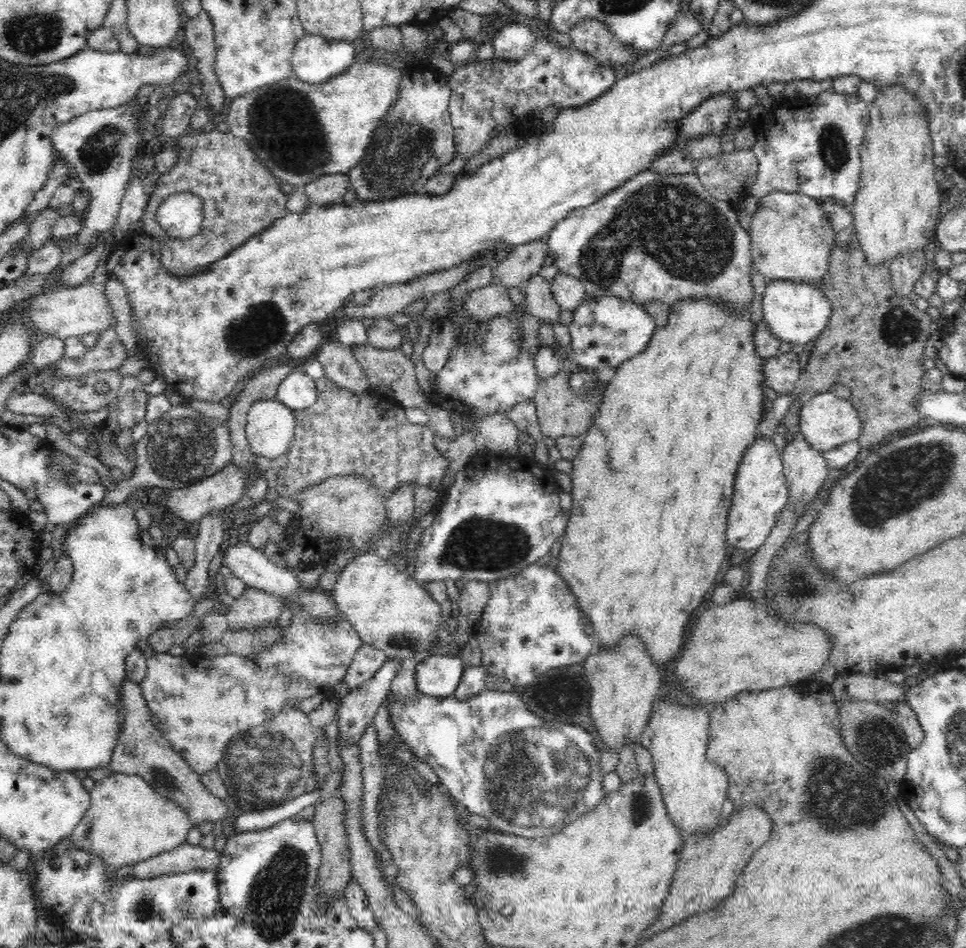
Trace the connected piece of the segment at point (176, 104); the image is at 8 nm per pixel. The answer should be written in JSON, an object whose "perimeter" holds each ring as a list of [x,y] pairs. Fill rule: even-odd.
{"perimeter":[[[184,92],[166,100],[165,116],[159,121],[158,130],[171,137],[180,137],[188,133],[190,118],[199,104],[192,93]]]}

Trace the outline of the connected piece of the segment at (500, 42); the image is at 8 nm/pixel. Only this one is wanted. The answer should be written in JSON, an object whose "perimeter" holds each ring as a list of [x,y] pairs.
{"perimeter":[[[510,22],[497,31],[490,41],[493,44],[496,57],[518,60],[530,52],[538,37],[540,37],[539,33],[532,32],[528,25]]]}

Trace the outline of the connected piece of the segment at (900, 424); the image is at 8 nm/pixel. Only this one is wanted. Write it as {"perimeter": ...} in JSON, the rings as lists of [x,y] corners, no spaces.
{"perimeter":[[[854,228],[836,232],[828,270],[816,284],[829,299],[832,314],[826,328],[814,340],[815,345],[810,350],[809,363],[801,369],[801,375],[791,393],[792,407],[783,420],[789,439],[801,434],[799,429],[801,406],[818,393],[832,391],[834,384],[843,384],[850,389],[850,401],[862,423],[862,432],[858,439],[862,448],[872,448],[874,444],[877,448],[886,435],[901,432],[914,426],[916,422],[919,424],[925,422],[917,411],[917,396],[926,390],[921,385],[922,379],[926,378],[926,372],[922,367],[925,359],[922,352],[935,328],[935,322],[926,311],[918,309],[910,298],[904,299],[894,293],[889,264],[890,262],[880,266],[868,264]]]}

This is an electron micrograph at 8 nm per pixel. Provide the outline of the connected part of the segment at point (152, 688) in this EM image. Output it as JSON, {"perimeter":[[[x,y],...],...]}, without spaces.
{"perimeter":[[[298,610],[290,622],[290,626],[284,630],[284,636],[281,637],[281,641],[275,643],[271,648],[268,648],[262,655],[258,657],[244,657],[237,655],[219,655],[212,659],[206,659],[203,656],[195,656],[189,658],[187,656],[172,655],[168,653],[155,653],[148,656],[148,672],[146,678],[139,683],[144,701],[151,711],[151,715],[154,715],[160,719],[158,725],[162,736],[167,740],[167,743],[185,760],[185,763],[191,767],[198,775],[204,775],[211,771],[217,771],[218,762],[225,758],[225,753],[229,745],[233,745],[236,742],[245,742],[248,740],[249,730],[254,727],[260,726],[262,723],[266,723],[270,718],[278,716],[282,712],[282,708],[286,708],[291,700],[303,700],[303,698],[310,698],[310,696],[316,696],[316,694],[328,694],[330,688],[334,687],[340,682],[344,682],[348,674],[348,668],[352,666],[354,662],[354,654],[358,652],[358,648],[362,646],[364,642],[360,639],[359,634],[354,630],[354,627],[348,622],[347,616],[338,610],[334,614],[334,618],[326,618],[326,624],[322,624],[313,618],[311,614]]]}

